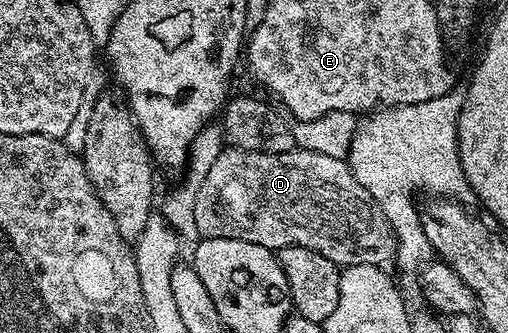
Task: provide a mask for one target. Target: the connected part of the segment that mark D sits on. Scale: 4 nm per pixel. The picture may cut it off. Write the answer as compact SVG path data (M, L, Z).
M232 146L222 150L219 158L215 158L215 163L211 166L211 170L207 170L207 178L203 178L203 182L195 194L195 226L197 227L198 237L206 240L211 238L239 238L243 242L255 242L255 246L263 246L274 250L280 250L287 246L303 246L307 250L315 250L319 254L323 254L323 258L331 258L331 262L335 262L339 266L351 264L375 264L381 266L386 263L384 260L392 261L394 259L395 237L390 231L387 218L380 206L373 201L371 194L367 190L363 190L363 186L359 186L359 182L353 176L353 171L350 170L348 163L344 159L289 159L293 158L282 158L270 152L252 152L251 150L243 150Z

